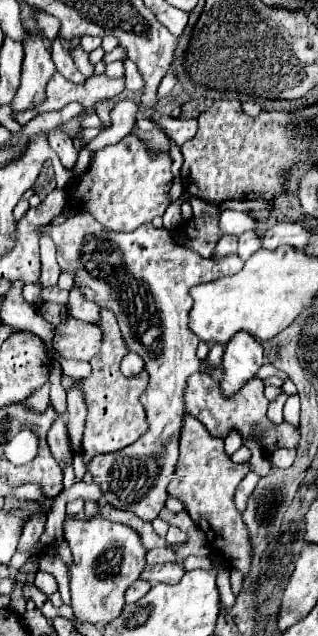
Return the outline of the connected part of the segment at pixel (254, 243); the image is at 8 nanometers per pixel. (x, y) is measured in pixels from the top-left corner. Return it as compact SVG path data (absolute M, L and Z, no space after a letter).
M246 231L240 235L238 239L238 253L240 257L246 261L252 253L256 253L260 249L260 237L256 235L256 231Z

